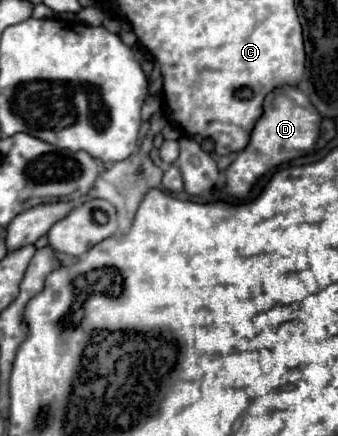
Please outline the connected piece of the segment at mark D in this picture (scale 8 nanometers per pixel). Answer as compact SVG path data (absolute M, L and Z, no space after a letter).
M278 86L264 100L264 114L258 118L248 146L238 154L238 158L226 170L226 188L234 198L248 196L254 182L268 170L300 158L310 152L318 138L320 112L310 104L308 96L296 86Z

